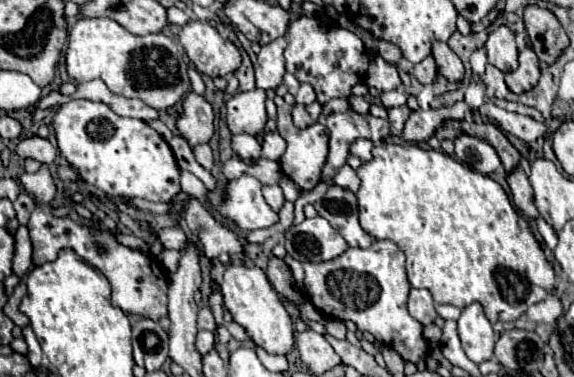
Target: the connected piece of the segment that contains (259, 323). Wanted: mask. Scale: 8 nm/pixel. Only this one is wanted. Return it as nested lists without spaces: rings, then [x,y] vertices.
[[[228,266],[224,272],[224,280],[222,280],[222,296],[224,296],[224,306],[234,316],[234,322],[238,322],[246,330],[246,334],[258,346],[262,346],[266,352],[286,354],[292,348],[292,344],[294,344],[292,320],[280,300],[280,296],[268,282],[262,268],[258,268],[258,266],[252,266],[252,268]]]

